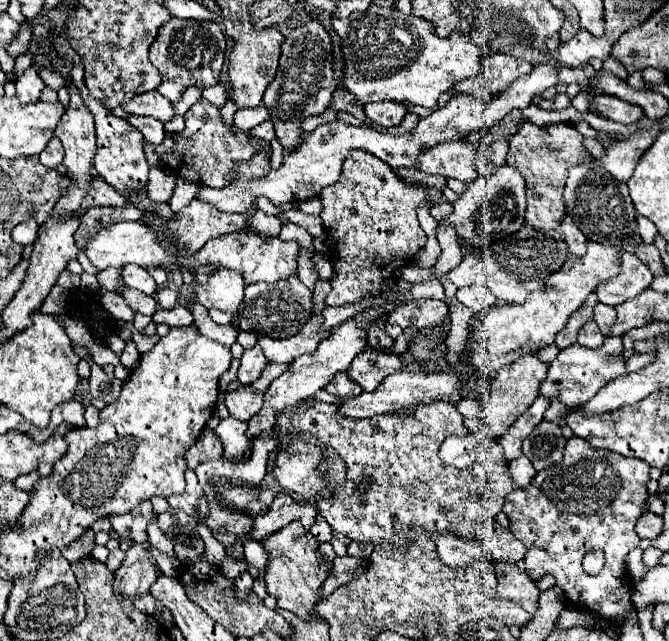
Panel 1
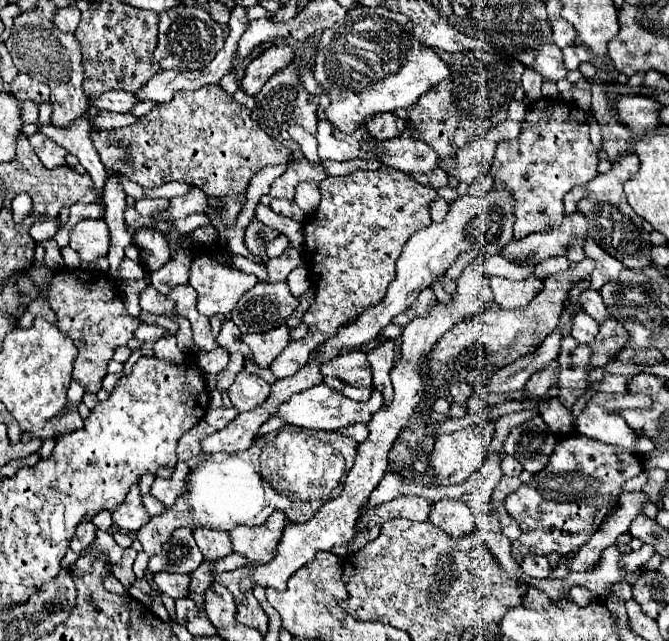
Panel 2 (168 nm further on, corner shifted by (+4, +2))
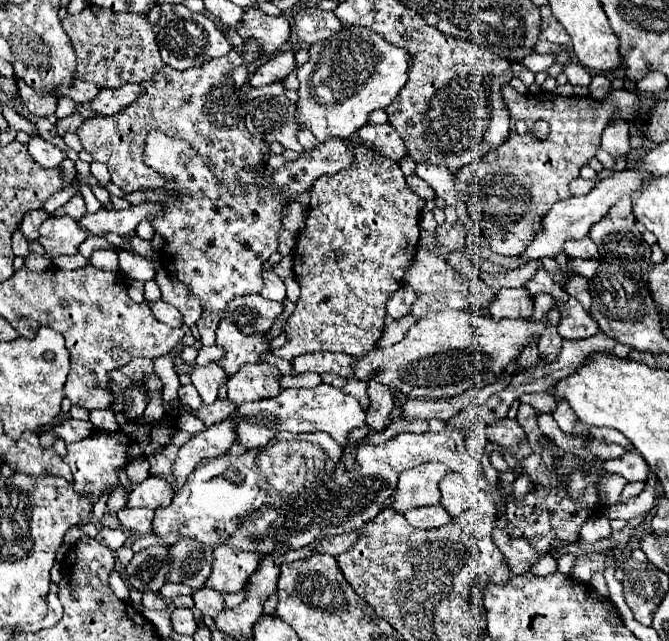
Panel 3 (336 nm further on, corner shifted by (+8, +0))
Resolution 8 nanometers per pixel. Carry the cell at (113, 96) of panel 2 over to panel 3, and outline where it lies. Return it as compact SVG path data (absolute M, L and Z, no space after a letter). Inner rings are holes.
M74 79L72 87L56 87L56 93L60 97L70 97L76 103L88 103L98 95L98 87L94 83Z

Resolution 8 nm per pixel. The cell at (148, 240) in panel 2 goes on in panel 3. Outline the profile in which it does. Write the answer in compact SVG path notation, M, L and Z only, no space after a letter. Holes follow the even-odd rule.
M118 251L120 255L120 273L126 277L126 279L138 279L138 281L150 281L154 279L156 275L156 269L160 267L158 261L150 261L150 259L144 259L136 253L128 253L128 251Z

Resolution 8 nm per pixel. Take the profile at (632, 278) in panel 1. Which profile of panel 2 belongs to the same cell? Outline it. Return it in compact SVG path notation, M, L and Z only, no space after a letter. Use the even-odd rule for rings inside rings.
M590 237L586 239L584 251L586 251L588 257L592 257L596 261L596 269L590 275L590 287L596 289L596 291L600 291L600 287L606 285L606 283L616 281L616 277L620 275L620 271L626 269L618 259L614 259L604 249L600 249Z

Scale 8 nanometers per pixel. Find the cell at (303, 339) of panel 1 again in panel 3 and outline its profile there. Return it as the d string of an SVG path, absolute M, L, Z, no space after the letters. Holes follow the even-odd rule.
M222 319L218 325L216 345L224 349L224 357L216 363L220 363L230 377L240 369L240 365L260 363L260 353L268 351L268 341L262 335L246 337L228 319Z

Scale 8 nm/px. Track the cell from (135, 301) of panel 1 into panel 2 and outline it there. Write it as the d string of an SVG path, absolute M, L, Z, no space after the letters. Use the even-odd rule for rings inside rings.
M148 283L148 287L140 293L140 307L148 313L156 313L156 315L170 315L174 311L174 303L168 301L162 293L158 293L152 283Z

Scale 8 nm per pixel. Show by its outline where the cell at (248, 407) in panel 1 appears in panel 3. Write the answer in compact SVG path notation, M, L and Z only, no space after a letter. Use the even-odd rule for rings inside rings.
M270 363L244 365L228 379L228 399L238 405L244 401L260 401L280 395L282 373Z

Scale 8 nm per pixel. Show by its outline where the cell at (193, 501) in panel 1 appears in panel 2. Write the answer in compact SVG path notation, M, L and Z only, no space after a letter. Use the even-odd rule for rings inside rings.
M178 463L176 471L172 475L172 479L160 479L156 477L156 481L152 483L152 495L162 501L166 507L170 507L172 503L176 503L176 497L180 497L180 493L184 493L186 487L186 477L188 477L190 469L186 463Z

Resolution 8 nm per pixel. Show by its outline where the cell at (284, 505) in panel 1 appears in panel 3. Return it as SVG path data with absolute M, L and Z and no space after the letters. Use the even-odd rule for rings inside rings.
M228 545L216 547L212 557L212 573L206 587L212 587L220 593L238 593L240 589L244 589L248 577L256 571L262 559L258 553L246 553Z

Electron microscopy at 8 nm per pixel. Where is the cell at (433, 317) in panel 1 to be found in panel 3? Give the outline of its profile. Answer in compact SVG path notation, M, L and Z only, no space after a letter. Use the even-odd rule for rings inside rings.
M402 285L398 291L394 291L394 295L390 295L386 303L386 313L392 315L394 319L400 319L406 313L410 313L414 299L416 299L416 291L410 285Z

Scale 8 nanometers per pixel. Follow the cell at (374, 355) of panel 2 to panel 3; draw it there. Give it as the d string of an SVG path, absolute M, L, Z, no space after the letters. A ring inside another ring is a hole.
M376 379L368 381L368 397L370 397L370 407L366 409L366 425L372 431L384 431L392 419L392 407L394 407L394 393L390 387L378 383Z

